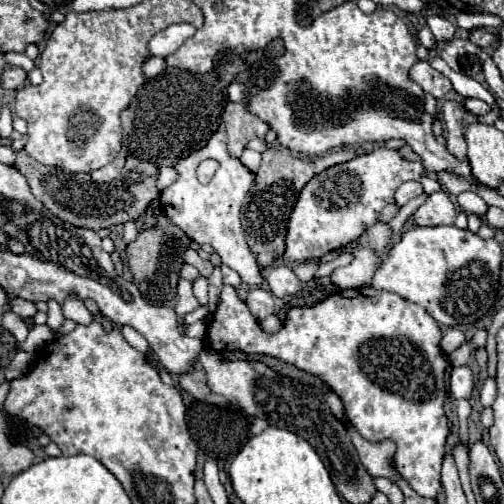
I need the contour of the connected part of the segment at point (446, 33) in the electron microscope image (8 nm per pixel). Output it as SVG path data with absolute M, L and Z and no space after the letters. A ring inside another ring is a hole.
M431 16L427 20L433 36L437 42L443 42L443 40L451 40L453 34L455 34L455 26L451 22L447 22L445 18L439 18L439 16Z

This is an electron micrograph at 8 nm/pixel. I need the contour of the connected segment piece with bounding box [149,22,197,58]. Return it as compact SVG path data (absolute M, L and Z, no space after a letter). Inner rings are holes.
M171 24L169 28L165 28L163 32L155 34L149 42L149 50L153 56L169 56L173 54L187 38L191 38L195 34L195 26L193 24Z

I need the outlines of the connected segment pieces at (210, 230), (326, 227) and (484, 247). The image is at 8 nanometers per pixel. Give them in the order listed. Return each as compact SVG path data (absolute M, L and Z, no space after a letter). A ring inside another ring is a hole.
M215 132L201 150L189 154L187 158L181 158L173 166L179 178L161 192L159 204L161 204L161 212L173 224L177 224L191 240L199 244L209 244L211 248L215 248L215 252L223 258L223 264L235 270L241 276L243 284L259 286L263 284L263 268L259 266L257 256L249 250L241 222L239 222L243 198L255 186L255 174L249 168L245 168L239 158L229 154L227 140L229 138L225 132ZM207 158L217 160L219 168L215 176L211 178L211 182L201 184L195 176L195 170Z
M377 148L369 154L355 156L349 162L327 168L303 186L287 224L285 252L277 256L275 262L307 262L357 240L363 230L377 222L383 206L393 202L395 190L403 182L419 180L421 176L421 162L407 160L399 154L399 150L389 148Z
M413 226L401 234L389 254L381 260L379 268L373 274L371 286L377 290L395 292L401 298L419 304L433 316L441 326L459 326L477 322L493 306L499 292L499 272L501 272L503 248L497 240L483 240L469 230L459 230L455 226Z

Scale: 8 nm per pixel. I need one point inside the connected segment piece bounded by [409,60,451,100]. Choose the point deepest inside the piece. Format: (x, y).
(433, 82)

